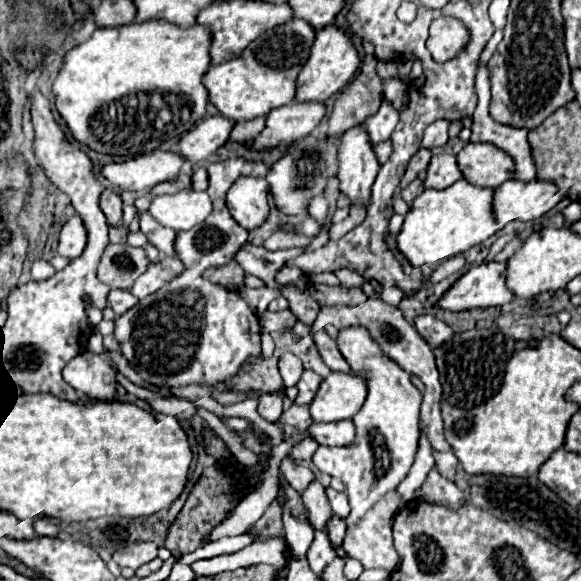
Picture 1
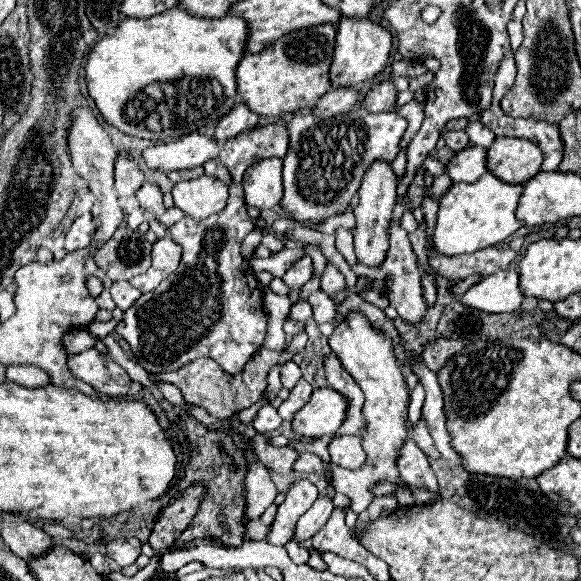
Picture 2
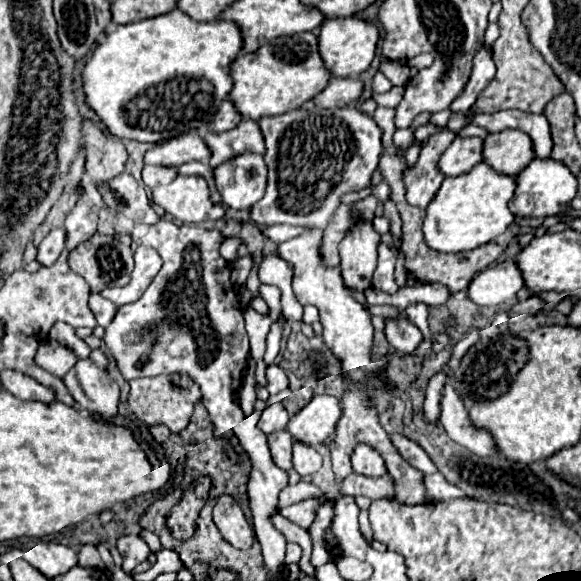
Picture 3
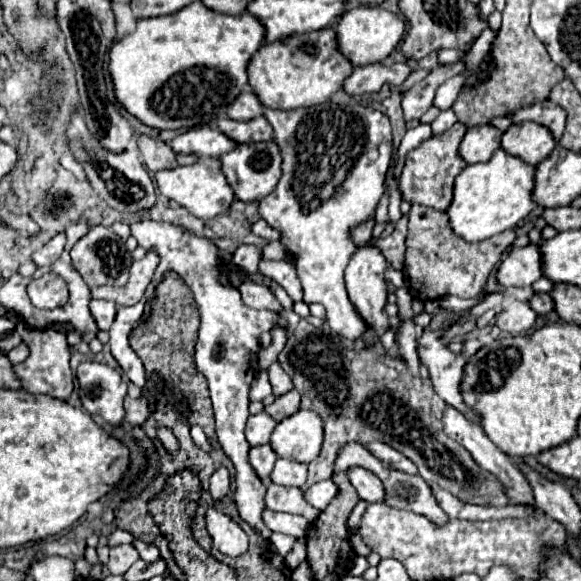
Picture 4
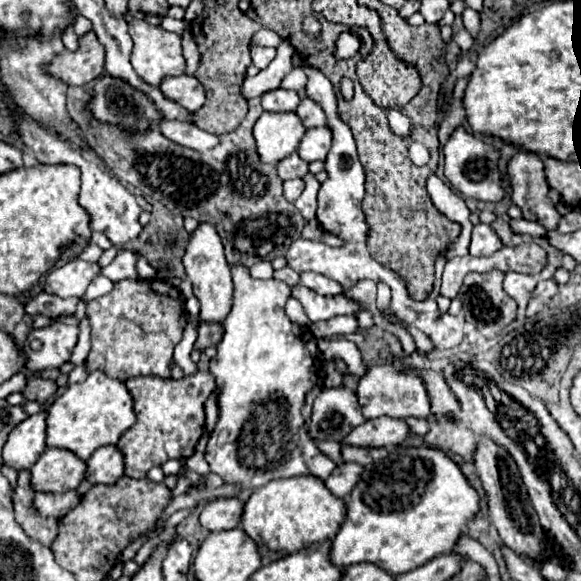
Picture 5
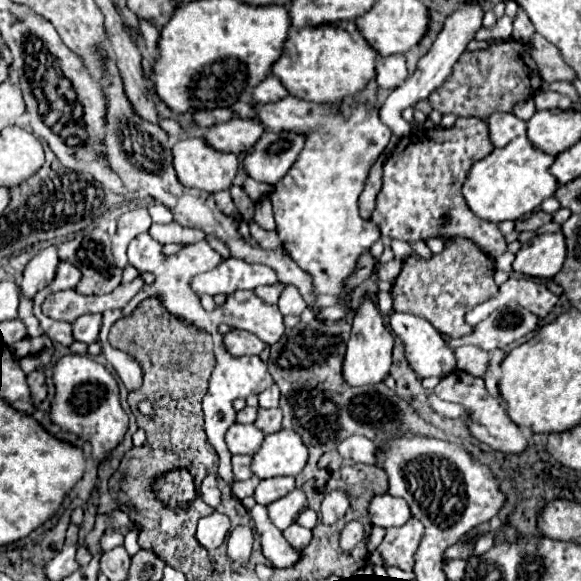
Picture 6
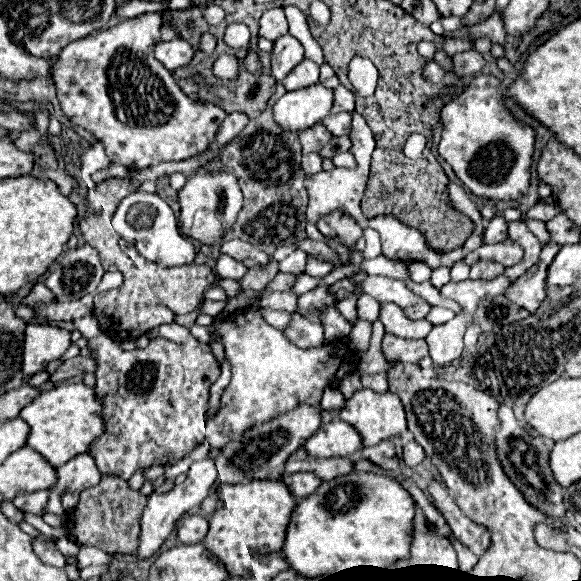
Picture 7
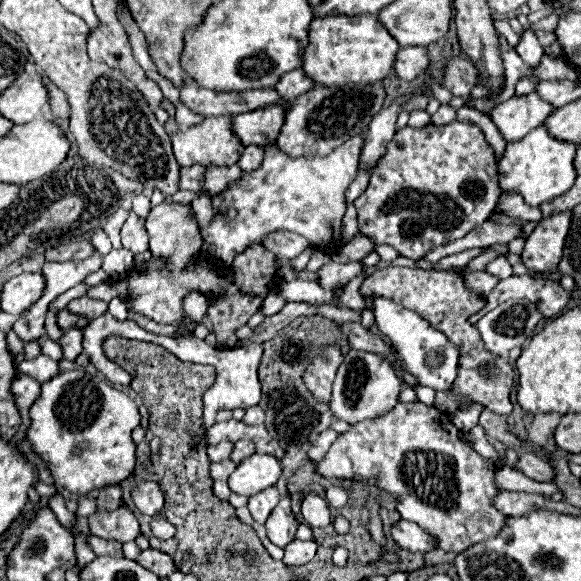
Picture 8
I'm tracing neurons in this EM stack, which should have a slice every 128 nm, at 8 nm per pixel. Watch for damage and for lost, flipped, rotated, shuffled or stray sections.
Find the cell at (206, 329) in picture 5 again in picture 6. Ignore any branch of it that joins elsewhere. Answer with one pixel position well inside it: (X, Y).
(366, 264)

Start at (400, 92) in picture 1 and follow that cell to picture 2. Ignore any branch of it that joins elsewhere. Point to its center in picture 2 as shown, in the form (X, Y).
(414, 111)

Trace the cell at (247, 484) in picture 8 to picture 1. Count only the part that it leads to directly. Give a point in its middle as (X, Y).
(340, 397)

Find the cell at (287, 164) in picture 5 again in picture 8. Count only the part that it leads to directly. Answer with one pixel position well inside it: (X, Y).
(242, 450)

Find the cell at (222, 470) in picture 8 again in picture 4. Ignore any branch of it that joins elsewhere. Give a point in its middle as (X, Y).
(262, 458)

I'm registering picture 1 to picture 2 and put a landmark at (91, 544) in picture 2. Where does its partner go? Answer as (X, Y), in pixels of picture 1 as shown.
(99, 546)

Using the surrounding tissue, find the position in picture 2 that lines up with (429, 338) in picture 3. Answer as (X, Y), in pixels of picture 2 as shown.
(443, 338)

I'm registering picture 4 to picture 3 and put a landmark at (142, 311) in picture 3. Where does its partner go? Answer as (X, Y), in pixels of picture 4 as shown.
(151, 307)

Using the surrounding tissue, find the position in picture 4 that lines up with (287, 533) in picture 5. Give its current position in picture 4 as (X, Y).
(319, 50)

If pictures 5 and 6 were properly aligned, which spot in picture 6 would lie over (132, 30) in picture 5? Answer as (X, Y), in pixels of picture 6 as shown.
(421, 566)

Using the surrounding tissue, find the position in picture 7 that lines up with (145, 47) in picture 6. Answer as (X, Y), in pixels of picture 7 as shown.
(439, 520)

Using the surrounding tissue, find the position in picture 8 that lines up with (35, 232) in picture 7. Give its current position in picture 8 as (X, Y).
(548, 366)

